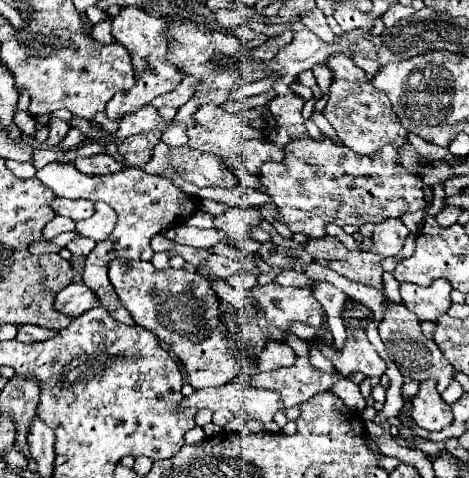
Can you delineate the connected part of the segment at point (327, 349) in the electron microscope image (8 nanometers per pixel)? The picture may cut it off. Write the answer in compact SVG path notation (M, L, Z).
M353 302L353 316L345 318L345 328L347 328L347 342L341 350L335 346L325 346L321 344L319 350L325 352L325 358L331 360L335 370L341 376L349 376L351 372L363 372L365 376L377 376L381 378L387 370L387 362L383 362L373 348L373 344L367 340L365 328L361 326L365 320L369 320L373 312L359 304Z

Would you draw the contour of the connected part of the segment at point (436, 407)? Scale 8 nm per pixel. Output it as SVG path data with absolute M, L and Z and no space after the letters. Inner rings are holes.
M425 380L419 384L419 394L413 400L411 416L421 428L429 432L443 430L453 422L451 406L443 402L443 398L437 392L437 384L433 380Z

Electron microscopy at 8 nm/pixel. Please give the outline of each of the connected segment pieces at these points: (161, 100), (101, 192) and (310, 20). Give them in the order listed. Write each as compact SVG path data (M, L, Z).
M193 78L181 80L181 84L179 84L175 90L171 90L171 92L167 92L167 94L161 94L161 96L157 96L155 100L151 100L151 106L153 106L153 108L163 108L163 106L181 108L181 106L193 96L193 92L195 92L193 82L195 82Z
M47 164L43 170L37 172L37 178L49 186L57 196L61 198L87 198L87 200L103 200L107 202L115 212L117 212L117 226L115 230L97 246L85 260L83 268L83 284L95 292L99 304L117 320L123 324L133 326L133 318L127 312L127 308L119 302L119 296L115 294L111 282L107 280L107 268L115 258L151 258L153 250L149 246L151 238L159 232L165 232L169 228L175 228L183 222L187 222L197 206L199 200L195 196L185 194L181 188L177 188L169 178L157 176L157 174L147 174L145 170L139 168L123 168L121 172L107 174L107 176L87 176L81 174L73 164Z
M315 8L315 10L309 12L309 14L305 14L305 16L301 18L301 22L303 22L311 32L315 32L321 40L325 40L327 44L331 44L331 42L335 40L335 34L333 34L331 28L327 26L327 18L325 18L325 14L323 14L319 8Z

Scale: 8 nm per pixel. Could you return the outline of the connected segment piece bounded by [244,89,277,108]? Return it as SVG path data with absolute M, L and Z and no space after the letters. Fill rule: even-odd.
M271 89L268 92L262 93L257 96L249 97L244 100L244 104L247 108L253 108L259 105L266 105L267 101L272 100L277 96L276 92Z

